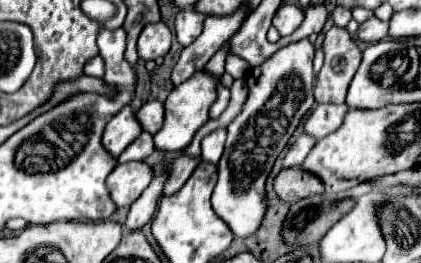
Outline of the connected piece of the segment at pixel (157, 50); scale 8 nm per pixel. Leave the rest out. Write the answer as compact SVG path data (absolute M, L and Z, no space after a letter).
M157 22L157 24L147 24L137 40L137 52L139 58L143 60L155 60L159 56L165 56L171 48L171 40L173 34L167 28L165 22Z

